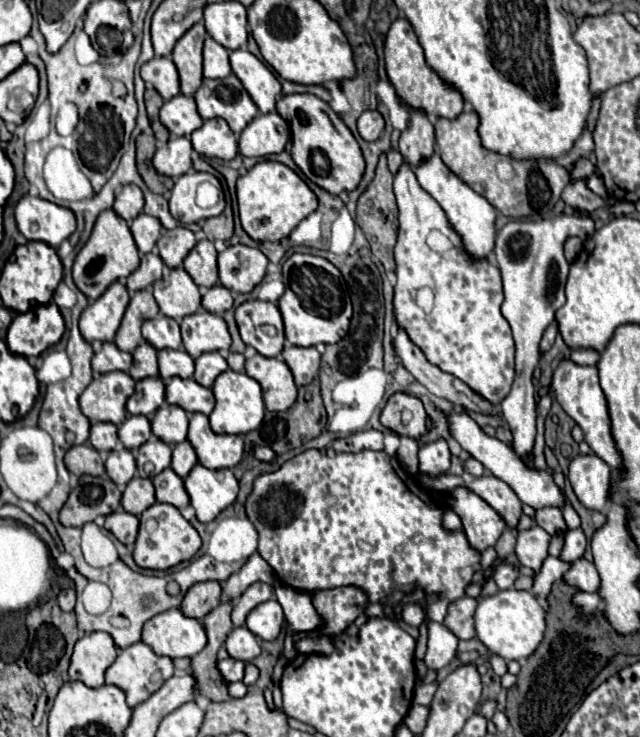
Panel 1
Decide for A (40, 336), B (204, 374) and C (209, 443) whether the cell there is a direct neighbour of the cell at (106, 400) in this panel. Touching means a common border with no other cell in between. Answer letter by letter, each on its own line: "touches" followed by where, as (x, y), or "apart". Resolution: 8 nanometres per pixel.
A: apart
B: apart
C: apart

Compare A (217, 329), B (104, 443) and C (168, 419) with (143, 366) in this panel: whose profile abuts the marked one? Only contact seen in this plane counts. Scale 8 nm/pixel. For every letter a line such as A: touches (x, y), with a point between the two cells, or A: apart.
A: apart
B: apart
C: apart

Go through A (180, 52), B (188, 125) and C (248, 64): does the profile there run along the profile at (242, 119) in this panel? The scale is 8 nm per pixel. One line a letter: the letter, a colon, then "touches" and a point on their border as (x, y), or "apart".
A: touches (198, 87)
B: touches (196, 109)
C: touches (247, 91)

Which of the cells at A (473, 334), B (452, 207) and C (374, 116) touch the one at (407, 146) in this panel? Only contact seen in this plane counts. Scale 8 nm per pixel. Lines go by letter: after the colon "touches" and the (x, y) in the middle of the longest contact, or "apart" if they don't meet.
A: touches (409, 164)
B: touches (424, 161)
C: apart

